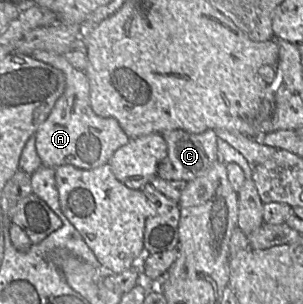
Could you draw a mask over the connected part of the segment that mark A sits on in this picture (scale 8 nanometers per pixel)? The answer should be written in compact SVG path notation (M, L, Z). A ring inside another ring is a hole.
M37 50L31 56L61 70L66 80L63 94L35 133L35 147L42 165L53 168L72 165L91 170L107 164L116 150L131 139L115 118L100 117L93 111L90 104L90 84L85 72L74 68L63 55Z

